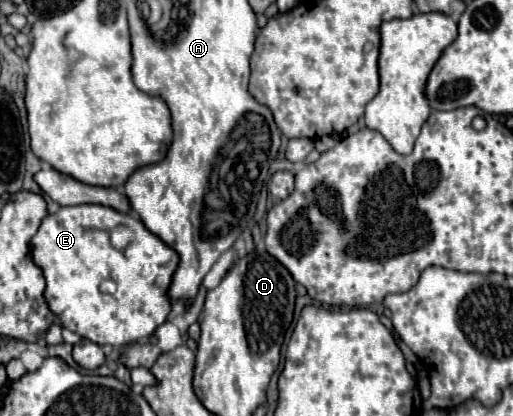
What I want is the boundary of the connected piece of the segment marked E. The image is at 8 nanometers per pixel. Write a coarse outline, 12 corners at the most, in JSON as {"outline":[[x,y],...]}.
{"outline":[[60,207],[30,241],[68,331],[120,347],[170,313],[178,255],[138,217]]}

